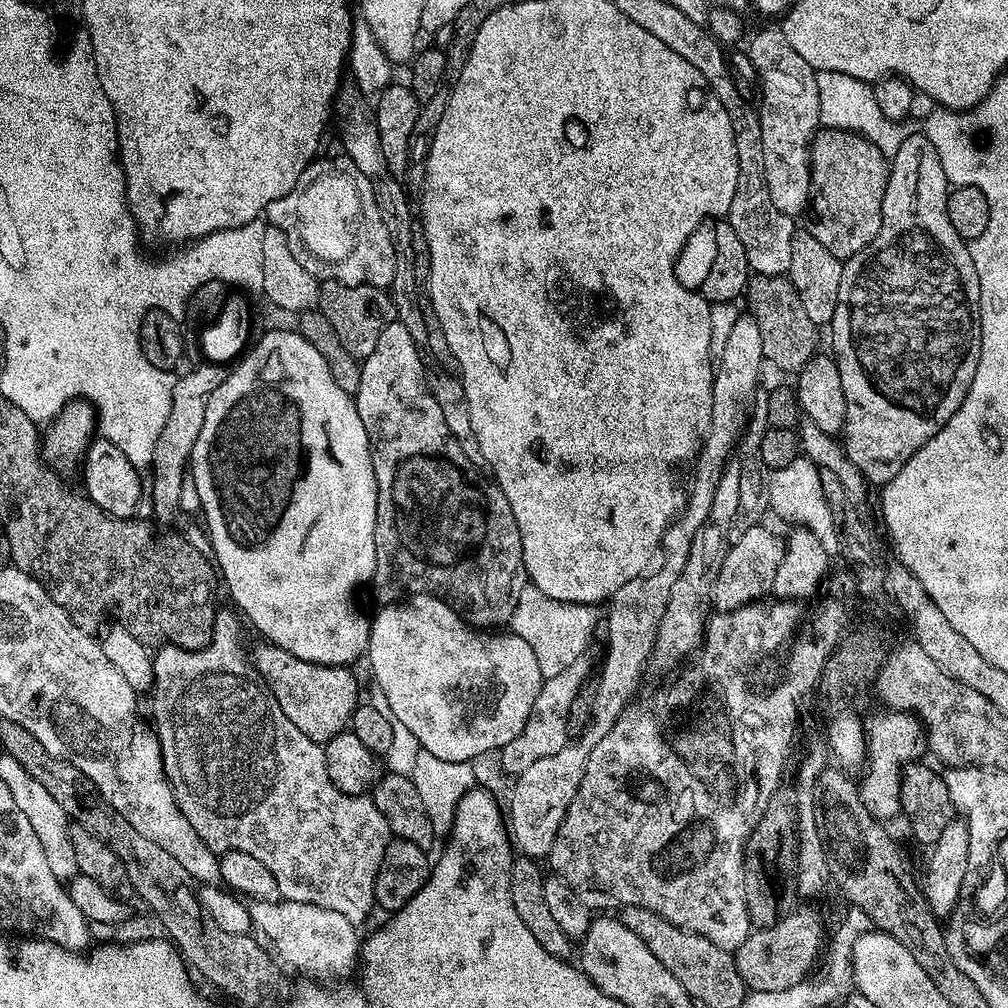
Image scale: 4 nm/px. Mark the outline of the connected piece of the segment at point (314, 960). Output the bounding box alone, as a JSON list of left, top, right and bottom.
[248,898,362,982]

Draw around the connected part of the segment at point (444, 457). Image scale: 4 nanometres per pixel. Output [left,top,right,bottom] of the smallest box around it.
[354,322,530,630]

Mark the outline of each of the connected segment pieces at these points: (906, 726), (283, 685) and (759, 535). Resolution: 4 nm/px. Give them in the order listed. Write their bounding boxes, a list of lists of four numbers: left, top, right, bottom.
[[858,711,926,822],[250,642,360,746],[712,524,785,612]]

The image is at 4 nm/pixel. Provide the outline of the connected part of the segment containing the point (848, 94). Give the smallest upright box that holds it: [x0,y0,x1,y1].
[816,70,906,158]

